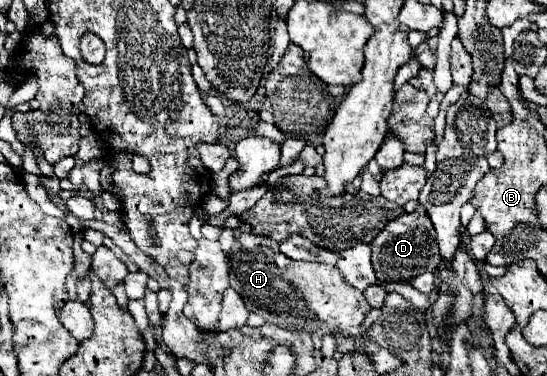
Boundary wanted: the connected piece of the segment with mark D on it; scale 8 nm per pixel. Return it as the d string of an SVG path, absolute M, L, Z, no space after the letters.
M422 204L412 214L402 214L398 220L390 220L384 230L378 232L378 236L372 240L372 266L376 272L376 278L384 282L404 282L424 272L434 272L438 268L438 262L442 256L438 256L438 244L434 236L434 226L430 224L430 218L426 212L422 212Z

